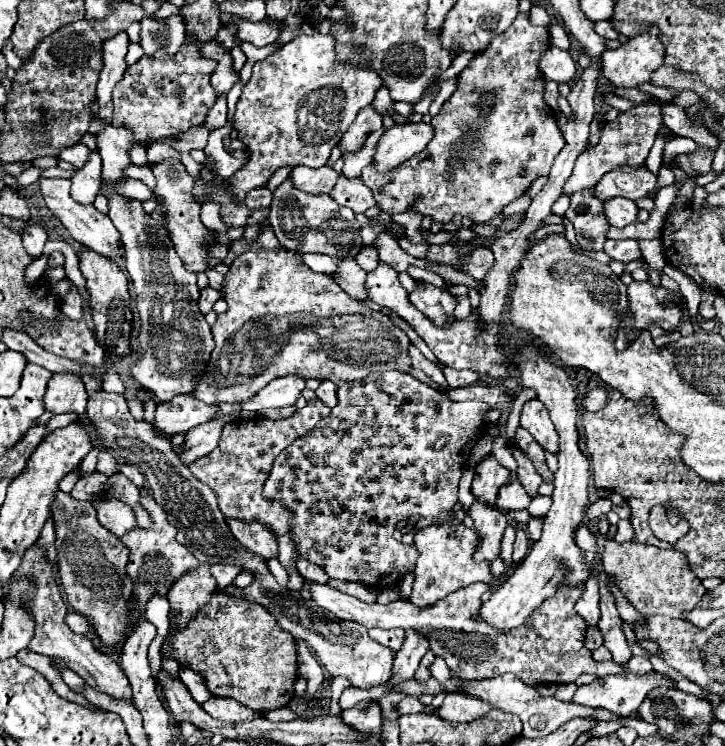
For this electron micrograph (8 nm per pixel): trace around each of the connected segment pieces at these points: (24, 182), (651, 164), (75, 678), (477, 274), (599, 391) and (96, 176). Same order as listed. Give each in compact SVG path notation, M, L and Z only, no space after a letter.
M30 167L30 169L26 169L24 173L20 173L20 175L16 177L16 183L18 183L20 187L28 187L28 185L32 185L34 181L40 179L40 171L42 171L42 169L38 169L38 167Z
M662 125L662 129L658 132L655 142L645 161L646 167L653 173L658 173L662 164L662 153L666 145L666 139L670 135L670 129L666 125Z
M64 669L64 671L60 671L62 673L62 677L64 677L64 681L66 681L66 685L72 689L72 691L80 691L80 689L84 689L86 685L84 685L84 679L80 679L80 675L76 675L72 669Z
M476 247L468 259L464 259L462 267L474 279L484 279L486 273L494 265L494 253L488 247Z
M596 387L582 399L582 407L586 411L600 411L600 407L604 407L606 401L608 401L608 389L606 387Z
M90 151L84 167L74 171L72 197L78 203L84 203L84 205L94 203L94 197L98 195L98 189L100 189L100 169L102 169L102 159L98 151Z

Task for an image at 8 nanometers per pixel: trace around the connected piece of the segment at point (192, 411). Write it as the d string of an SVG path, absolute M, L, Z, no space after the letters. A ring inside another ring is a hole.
M176 395L166 403L160 403L154 415L154 427L172 437L176 433L188 433L190 429L198 427L200 423L210 421L218 413L218 407L200 403L192 399L192 395Z

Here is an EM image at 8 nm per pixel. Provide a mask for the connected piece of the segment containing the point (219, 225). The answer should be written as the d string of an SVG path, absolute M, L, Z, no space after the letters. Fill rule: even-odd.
M206 201L202 205L202 213L200 213L200 219L206 227L210 229L216 229L218 233L218 239L230 239L228 237L228 227L224 227L224 221L220 219L219 213L220 205L215 201Z

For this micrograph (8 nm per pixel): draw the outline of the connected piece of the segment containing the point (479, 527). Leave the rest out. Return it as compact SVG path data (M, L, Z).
M474 499L472 507L468 509L468 515L474 519L474 529L480 533L482 541L474 553L476 561L482 559L496 559L500 555L500 541L506 529L506 517L496 505L480 503L480 499Z

